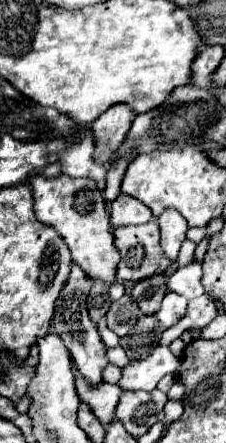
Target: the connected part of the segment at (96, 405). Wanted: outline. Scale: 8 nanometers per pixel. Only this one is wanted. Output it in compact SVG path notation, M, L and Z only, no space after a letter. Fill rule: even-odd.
M73 366L73 372L75 372L75 390L77 390L77 396L81 402L85 402L91 412L97 416L97 420L107 426L113 422L115 418L115 404L121 396L121 388L117 388L115 384L105 384L101 382L99 386L91 386Z

